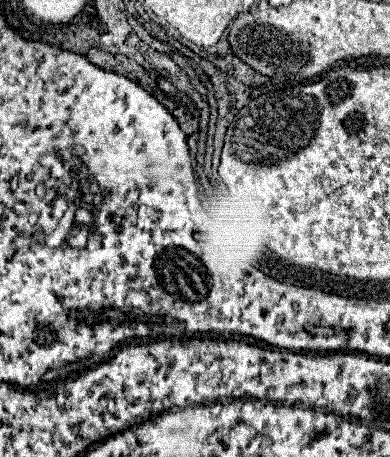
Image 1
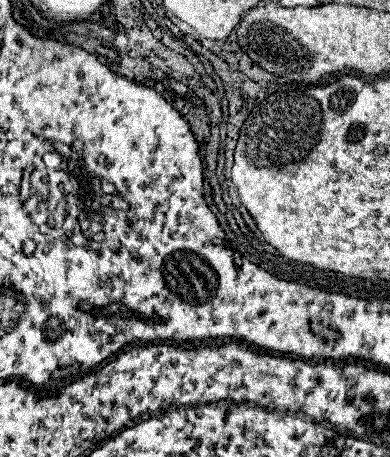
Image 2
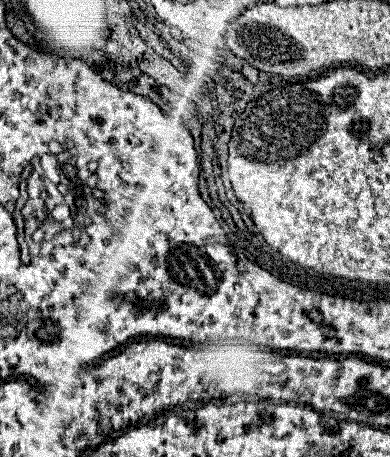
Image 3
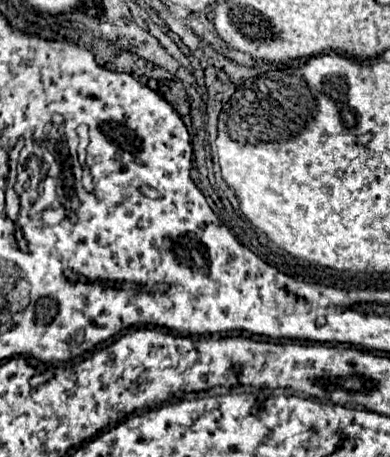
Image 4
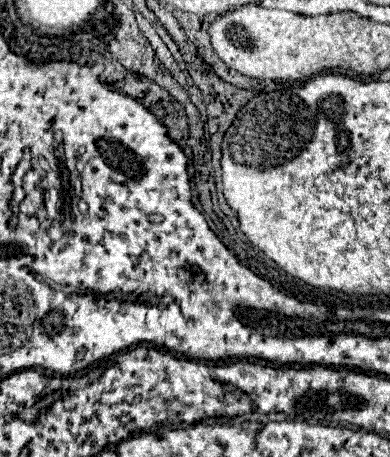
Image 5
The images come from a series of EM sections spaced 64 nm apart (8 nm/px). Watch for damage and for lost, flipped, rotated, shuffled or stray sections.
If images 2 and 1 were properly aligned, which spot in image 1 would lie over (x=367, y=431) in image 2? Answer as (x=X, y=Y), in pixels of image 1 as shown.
(x=359, y=417)

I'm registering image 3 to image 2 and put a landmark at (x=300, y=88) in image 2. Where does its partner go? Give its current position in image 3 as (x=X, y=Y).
(x=304, y=83)

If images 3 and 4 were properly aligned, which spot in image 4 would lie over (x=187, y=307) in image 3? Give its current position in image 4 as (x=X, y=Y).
(x=186, y=293)

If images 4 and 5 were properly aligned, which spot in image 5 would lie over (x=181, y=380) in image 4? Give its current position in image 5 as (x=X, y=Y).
(x=181, y=403)

